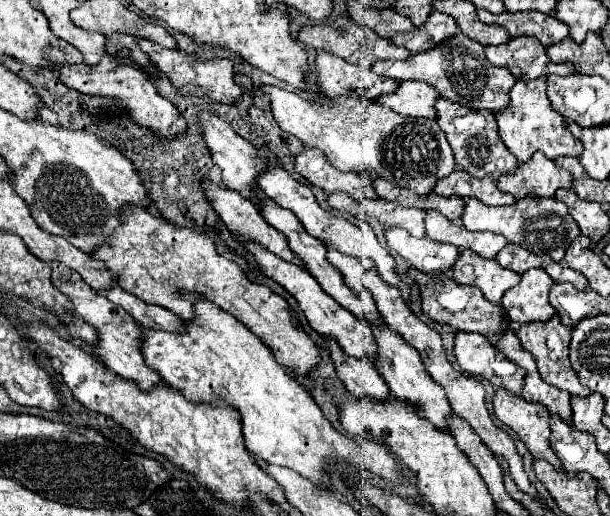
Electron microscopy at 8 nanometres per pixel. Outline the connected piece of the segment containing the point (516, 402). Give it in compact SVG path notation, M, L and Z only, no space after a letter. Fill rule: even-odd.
M499 388L493 396L493 414L501 424L511 428L519 440L525 442L535 460L541 458L551 462L555 468L561 468L557 454L549 446L549 412L543 408L543 404L531 404L521 396Z

